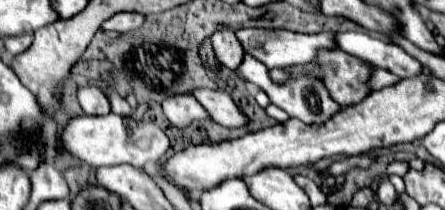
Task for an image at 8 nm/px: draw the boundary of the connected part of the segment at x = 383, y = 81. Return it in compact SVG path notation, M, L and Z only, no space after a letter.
M367 62L367 66L369 66L369 70L371 70L371 76L369 76L369 88L371 88L371 90L381 90L381 88L393 86L393 84L397 84L397 82L401 80L401 78L397 78L395 74L391 74L391 72L387 72L387 70L379 68L379 66L373 66L373 64L369 64L369 62Z

